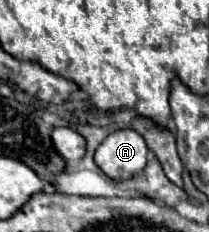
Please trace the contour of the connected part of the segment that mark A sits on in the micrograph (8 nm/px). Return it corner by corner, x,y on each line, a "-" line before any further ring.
118,129
110,133
98,147
96,165
112,179
130,179
142,171
148,161
148,147
134,129

